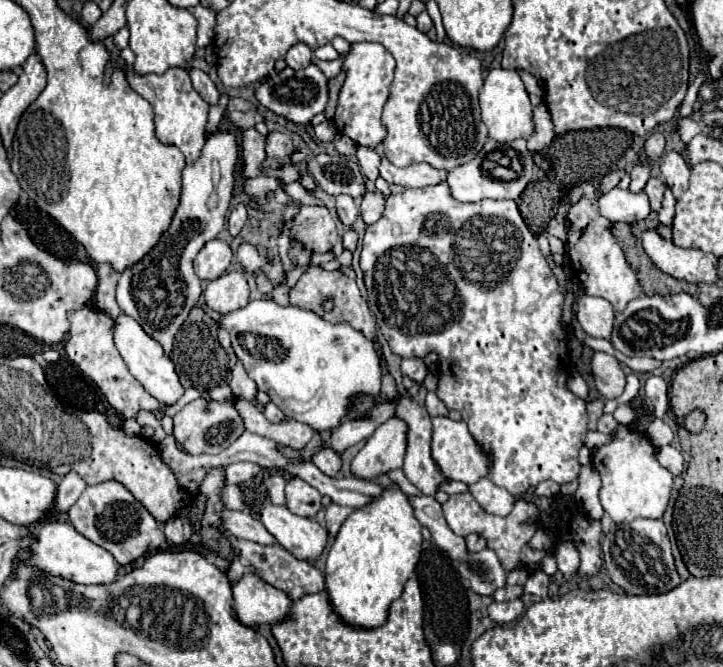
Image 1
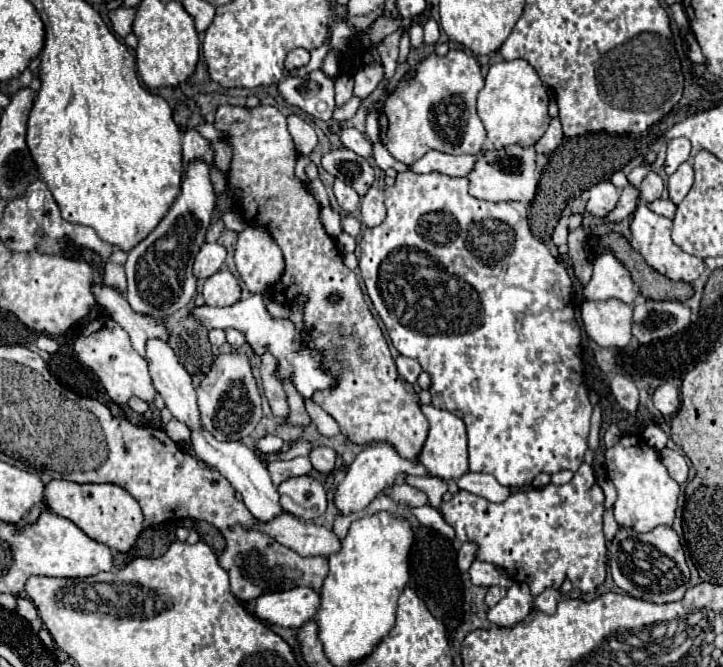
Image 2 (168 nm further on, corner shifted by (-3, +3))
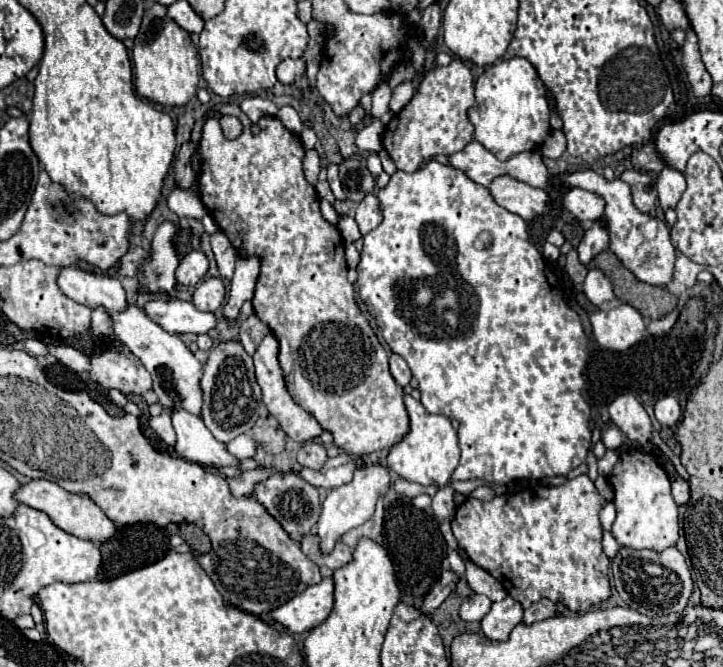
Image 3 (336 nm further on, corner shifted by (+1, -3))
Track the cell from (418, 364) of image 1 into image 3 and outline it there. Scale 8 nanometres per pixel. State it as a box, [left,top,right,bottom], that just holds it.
[390,355,412,387]

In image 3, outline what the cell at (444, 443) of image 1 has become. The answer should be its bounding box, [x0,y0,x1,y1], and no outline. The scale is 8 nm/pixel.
[388,395,460,487]

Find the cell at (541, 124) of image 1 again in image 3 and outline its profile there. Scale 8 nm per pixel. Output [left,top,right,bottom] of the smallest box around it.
[542,131,566,159]

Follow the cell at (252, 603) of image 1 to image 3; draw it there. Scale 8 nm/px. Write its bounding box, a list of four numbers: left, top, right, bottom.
[270,577,334,633]

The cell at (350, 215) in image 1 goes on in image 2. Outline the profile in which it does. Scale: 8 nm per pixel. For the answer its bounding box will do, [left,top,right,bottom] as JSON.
[334,179,360,213]

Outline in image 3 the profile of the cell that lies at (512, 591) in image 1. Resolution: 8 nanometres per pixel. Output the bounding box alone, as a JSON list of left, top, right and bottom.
[460,595,492,621]

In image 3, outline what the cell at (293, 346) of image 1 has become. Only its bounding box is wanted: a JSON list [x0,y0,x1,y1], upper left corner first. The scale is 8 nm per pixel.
[144,299,216,333]

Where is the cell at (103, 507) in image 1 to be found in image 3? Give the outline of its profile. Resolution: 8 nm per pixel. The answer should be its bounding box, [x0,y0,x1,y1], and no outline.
[14,479,116,543]

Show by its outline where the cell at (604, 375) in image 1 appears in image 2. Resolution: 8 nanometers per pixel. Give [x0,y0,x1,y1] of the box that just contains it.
[610,375,638,413]

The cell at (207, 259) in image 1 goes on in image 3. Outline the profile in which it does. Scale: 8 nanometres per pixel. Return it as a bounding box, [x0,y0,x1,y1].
[176,251,208,287]

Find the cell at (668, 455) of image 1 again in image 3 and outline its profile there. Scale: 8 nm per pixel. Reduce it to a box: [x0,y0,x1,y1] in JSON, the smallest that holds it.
[670,473,690,505]

